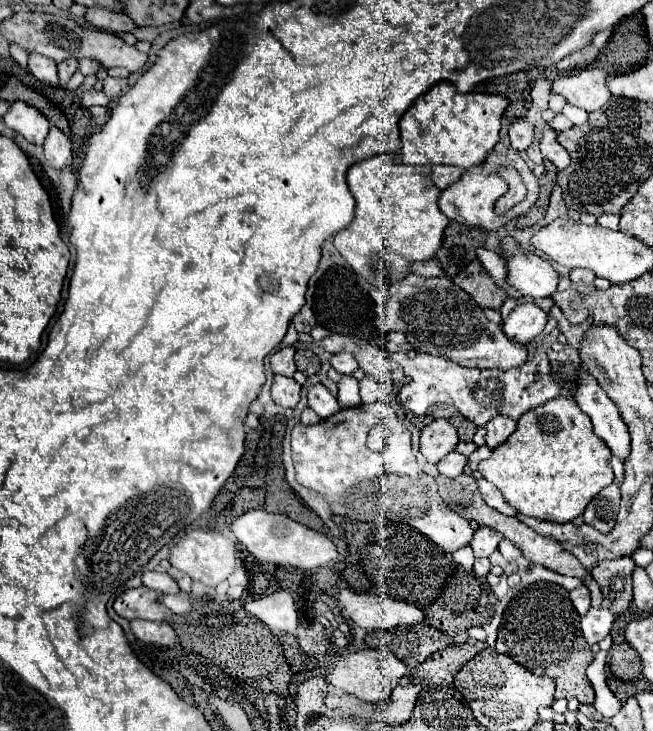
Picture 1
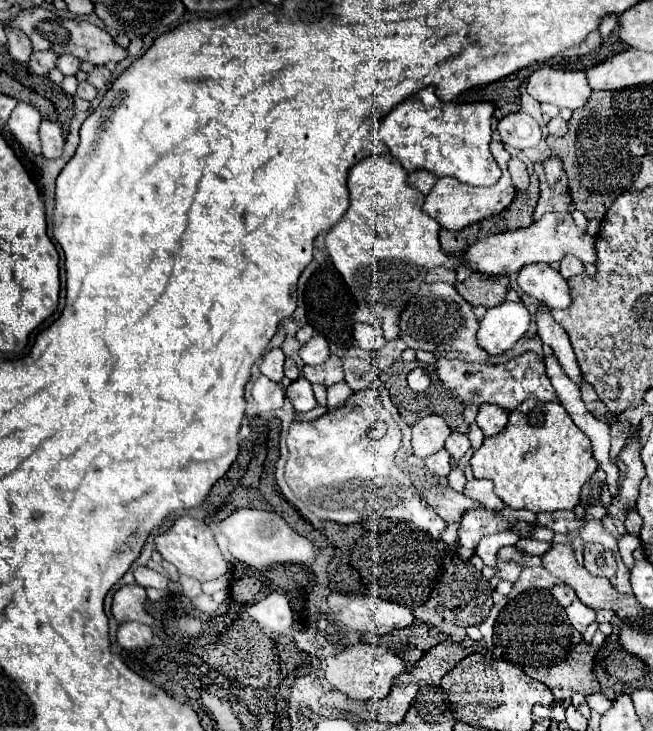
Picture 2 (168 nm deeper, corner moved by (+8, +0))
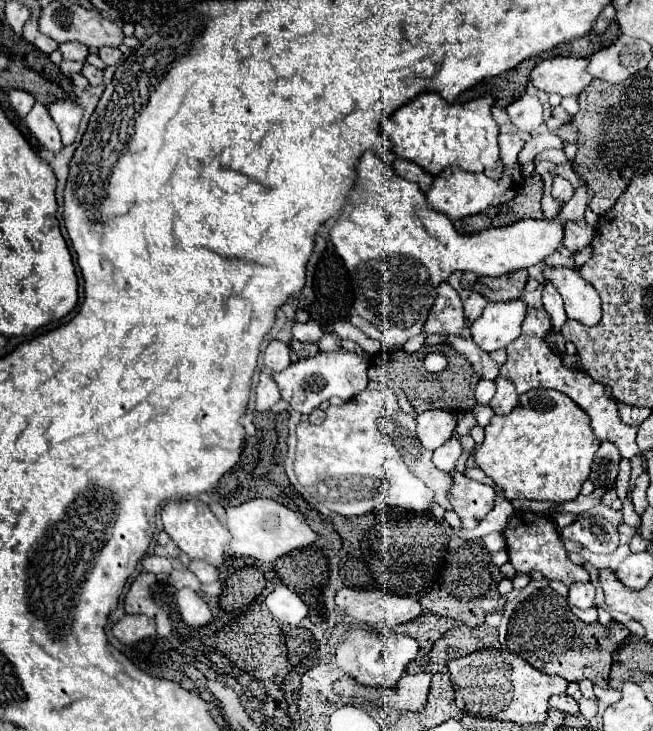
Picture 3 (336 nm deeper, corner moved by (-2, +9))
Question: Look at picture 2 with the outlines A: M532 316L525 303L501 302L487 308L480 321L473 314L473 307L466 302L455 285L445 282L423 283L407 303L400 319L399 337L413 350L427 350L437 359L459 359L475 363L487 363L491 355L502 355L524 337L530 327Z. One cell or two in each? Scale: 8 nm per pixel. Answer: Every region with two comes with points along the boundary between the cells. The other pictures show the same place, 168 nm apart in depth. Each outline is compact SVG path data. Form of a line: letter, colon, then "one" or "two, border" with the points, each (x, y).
A: two, border (479, 321), (477, 323), (476, 341), (490, 355)

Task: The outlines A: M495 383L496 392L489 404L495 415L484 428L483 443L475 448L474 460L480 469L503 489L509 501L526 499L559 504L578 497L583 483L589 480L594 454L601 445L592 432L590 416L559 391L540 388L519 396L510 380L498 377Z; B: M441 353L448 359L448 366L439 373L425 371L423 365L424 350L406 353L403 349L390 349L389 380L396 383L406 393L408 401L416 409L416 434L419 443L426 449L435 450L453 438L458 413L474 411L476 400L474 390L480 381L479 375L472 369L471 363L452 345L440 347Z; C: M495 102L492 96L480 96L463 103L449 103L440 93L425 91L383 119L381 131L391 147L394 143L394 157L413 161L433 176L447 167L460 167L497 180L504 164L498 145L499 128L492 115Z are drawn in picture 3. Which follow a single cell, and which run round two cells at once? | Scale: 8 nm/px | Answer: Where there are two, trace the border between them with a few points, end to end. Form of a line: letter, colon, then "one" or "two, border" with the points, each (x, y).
A: two, border (519, 396), (517, 402), (507, 414), (495, 414)
B: two, border (418, 413), (431, 408), (447, 408), (456, 414)
C: one

